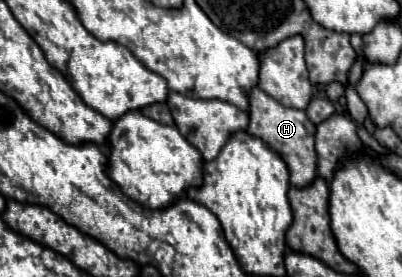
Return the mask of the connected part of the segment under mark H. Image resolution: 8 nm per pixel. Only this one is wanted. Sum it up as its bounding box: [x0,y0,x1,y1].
[247,86,317,188]

